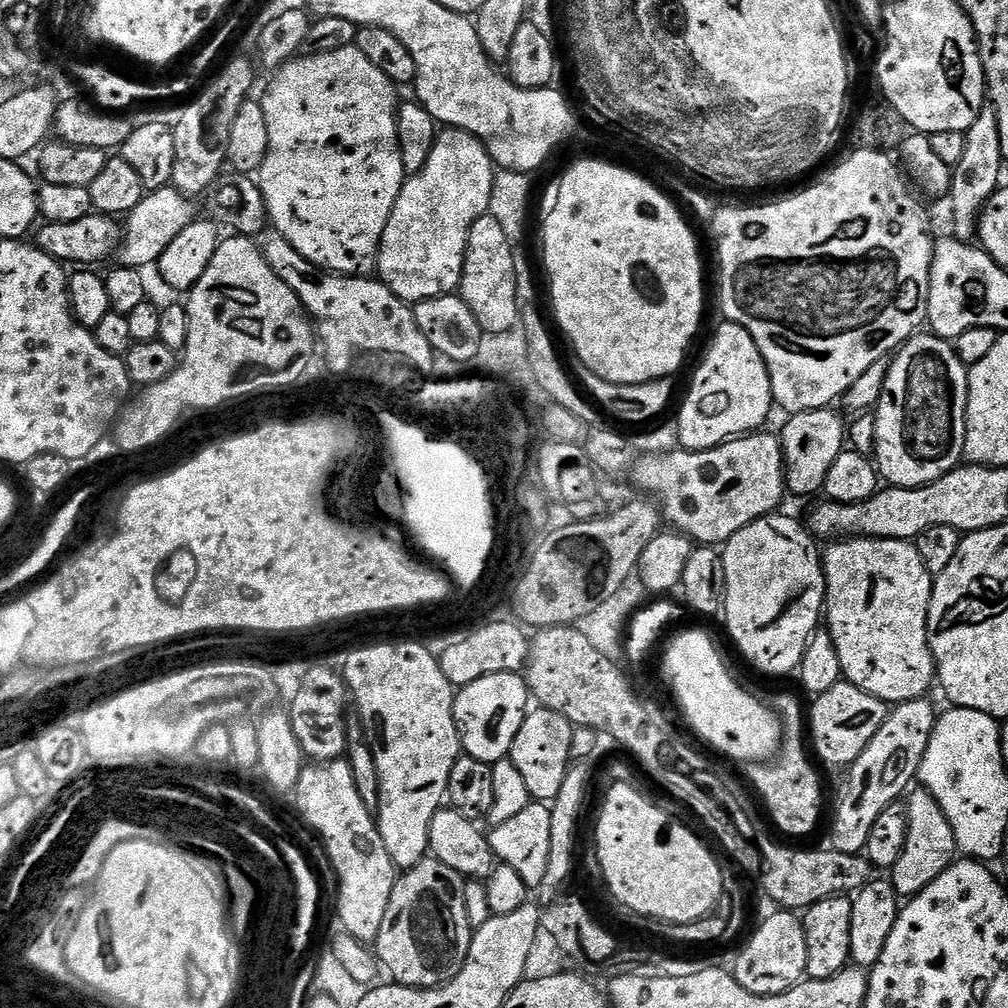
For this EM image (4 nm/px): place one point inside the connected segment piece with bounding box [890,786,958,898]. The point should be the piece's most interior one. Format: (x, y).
(930, 849)

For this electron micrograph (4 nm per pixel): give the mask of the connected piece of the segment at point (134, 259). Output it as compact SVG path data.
M171 186L145 194L142 202L138 202L138 206L134 206L134 210L123 221L122 239L118 245L119 263L125 268L141 270L147 269L147 264L155 265L166 246L170 246L170 242L174 242L174 238L178 238L186 226L196 221L196 204L195 199L183 196Z

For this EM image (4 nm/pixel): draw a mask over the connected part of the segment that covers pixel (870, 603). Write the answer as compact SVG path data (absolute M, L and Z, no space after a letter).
M845 538L829 543L822 552L826 589L826 631L832 635L843 679L866 690L889 706L929 695L937 679L936 660L928 645L928 607L934 577L922 566L915 543L907 540Z

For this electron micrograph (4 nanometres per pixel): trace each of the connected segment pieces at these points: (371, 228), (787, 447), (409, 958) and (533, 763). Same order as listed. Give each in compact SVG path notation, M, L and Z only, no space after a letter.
M356 47L343 48L342 50L330 50L330 54L314 54L313 56L297 55L281 68L271 73L272 81L268 84L264 96L259 97L262 110L266 114L266 131L270 134L270 146L266 150L266 158L262 162L258 173L258 185L264 199L267 219L271 227L290 242L302 258L306 258L311 264L316 264L321 270L334 272L342 276L368 276L376 272L376 254L380 250L380 239L386 230L386 222L394 210L394 202L402 190L406 173L402 166L402 154L398 146L398 134L396 133L396 100L397 85L392 83L362 50Z
M835 407L819 408L818 410L806 410L805 412L793 412L787 417L784 429L778 432L780 437L780 449L784 452L784 483L787 491L796 496L812 496L819 493L826 482L826 474L830 474L830 466L838 459L838 454L846 448L846 420Z
M425 858L418 866L407 869L397 879L394 894L390 894L390 906L386 906L386 918L382 918L378 938L374 941L376 959L380 961L383 971L392 975L389 977L395 983L405 984L408 988L439 988L460 973L468 957L474 931L466 914L465 883L465 877L431 858Z
M533 707L524 717L522 730L518 730L518 735L514 738L510 759L526 781L526 790L530 790L533 801L551 802L558 798L558 790L562 790L562 782L566 782L566 774L574 760L573 731L572 723L550 708Z

